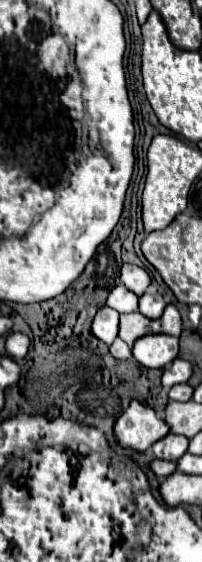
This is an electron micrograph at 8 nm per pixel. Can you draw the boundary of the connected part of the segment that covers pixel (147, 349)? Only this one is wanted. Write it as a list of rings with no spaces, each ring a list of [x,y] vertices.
[[[164,333],[144,335],[132,347],[134,359],[148,369],[164,369],[178,357],[178,339]]]

